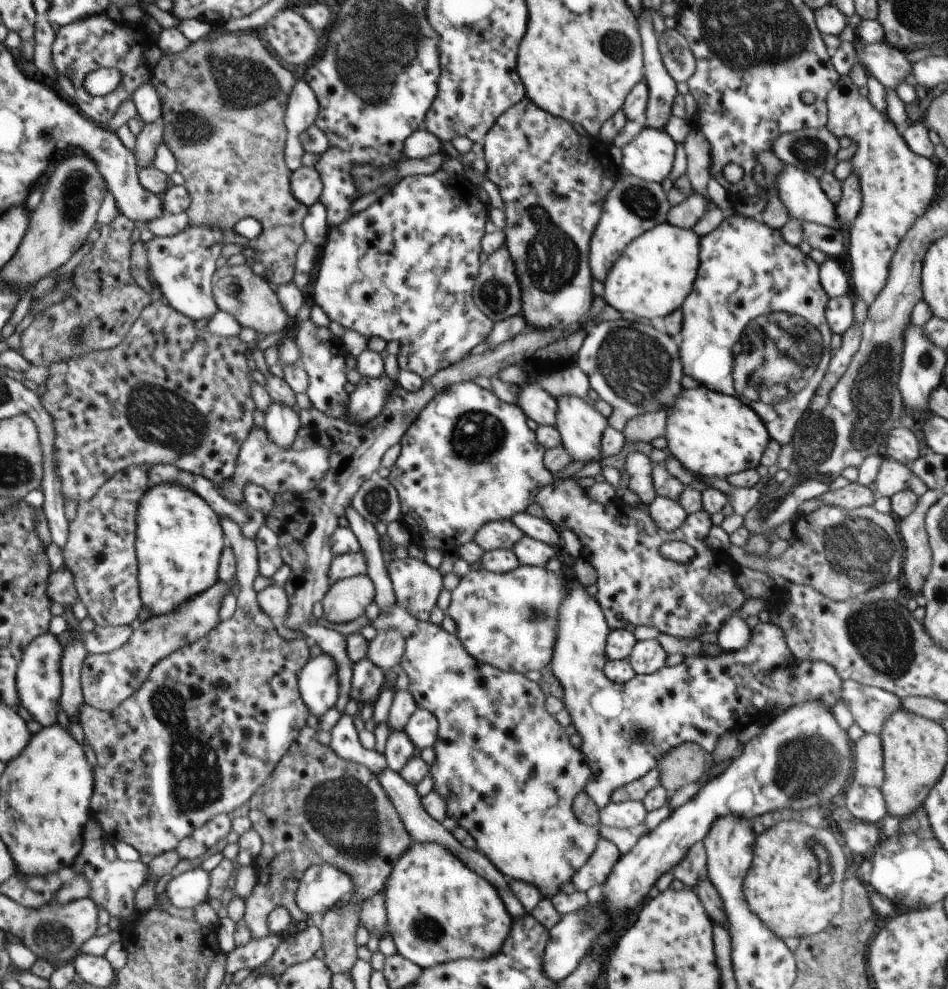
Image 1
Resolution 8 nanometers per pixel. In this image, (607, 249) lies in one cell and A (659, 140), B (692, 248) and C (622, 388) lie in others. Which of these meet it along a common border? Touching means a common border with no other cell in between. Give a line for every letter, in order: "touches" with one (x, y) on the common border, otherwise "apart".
A: touches (643, 179)
B: touches (628, 244)
C: apart

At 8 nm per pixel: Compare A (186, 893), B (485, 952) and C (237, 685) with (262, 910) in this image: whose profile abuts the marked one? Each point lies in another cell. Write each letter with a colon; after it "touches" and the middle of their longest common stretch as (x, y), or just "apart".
A: apart
B: touches (395, 863)
C: touches (276, 763)

